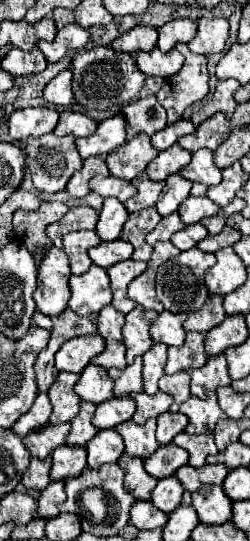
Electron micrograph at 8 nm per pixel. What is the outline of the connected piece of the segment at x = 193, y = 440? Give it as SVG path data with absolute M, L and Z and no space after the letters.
M182 432L172 442L176 446L182 446L184 450L188 450L188 454L190 454L190 462L188 464L194 466L194 468L202 468L206 464L206 456L218 454L218 448L214 444L214 436L212 434L190 436L190 434Z

